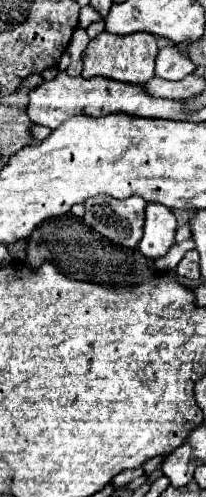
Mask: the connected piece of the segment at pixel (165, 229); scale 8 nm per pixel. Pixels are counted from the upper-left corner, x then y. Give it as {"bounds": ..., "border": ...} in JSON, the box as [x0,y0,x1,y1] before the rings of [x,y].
{"bounds":[139,203,175,259],"border":[[[147,203],[145,209],[145,233],[139,241],[139,251],[149,257],[157,259],[169,251],[175,237],[175,215],[159,203]]]}

